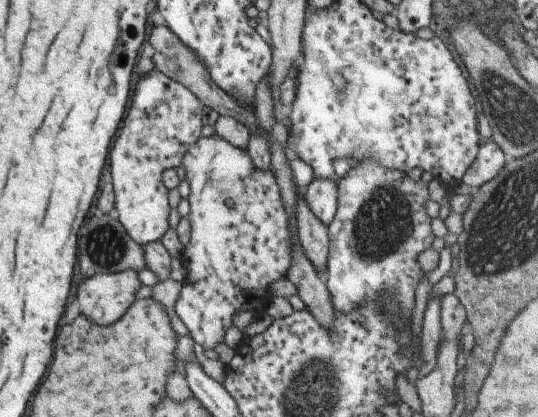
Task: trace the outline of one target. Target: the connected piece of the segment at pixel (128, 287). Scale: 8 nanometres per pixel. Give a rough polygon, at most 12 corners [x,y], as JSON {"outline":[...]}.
{"outline":[[134,270],[87,278],[76,297],[81,314],[116,323],[136,301]]}

